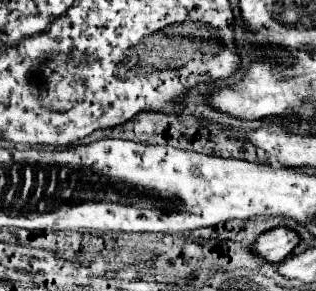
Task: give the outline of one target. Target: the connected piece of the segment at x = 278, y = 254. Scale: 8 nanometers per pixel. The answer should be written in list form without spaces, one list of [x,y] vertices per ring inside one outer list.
[[[277,227],[277,229],[265,231],[263,235],[259,235],[251,251],[263,257],[267,263],[279,263],[293,251],[297,243],[299,243],[299,237],[295,231]]]

